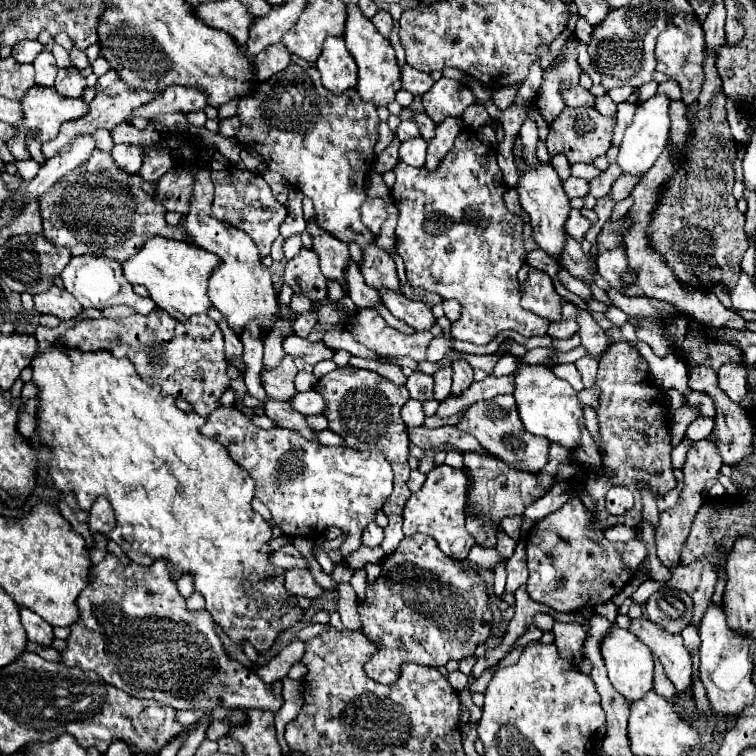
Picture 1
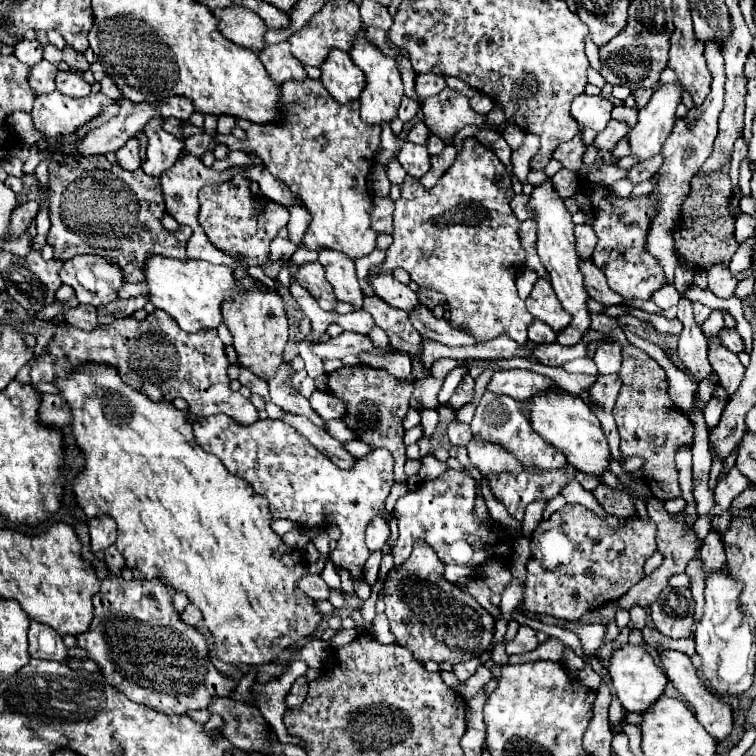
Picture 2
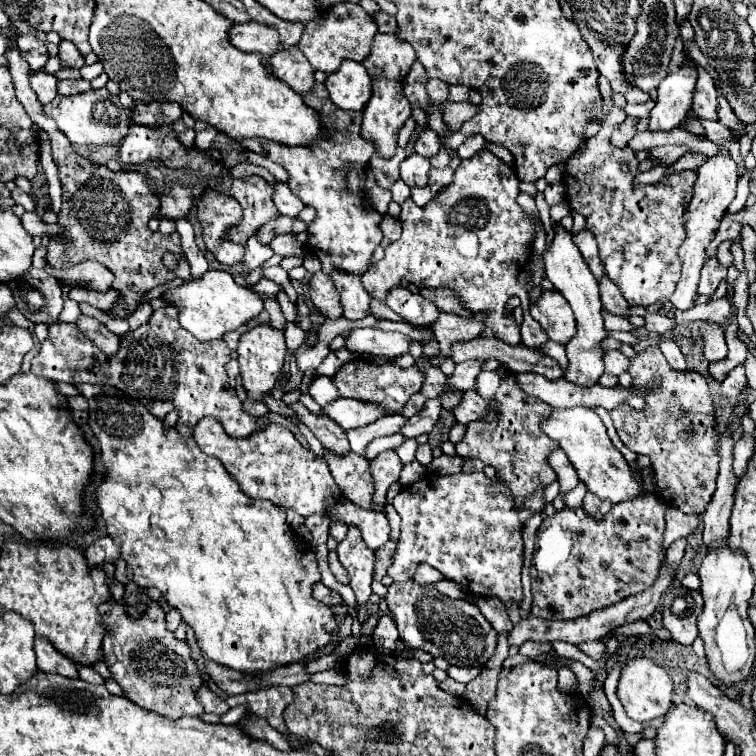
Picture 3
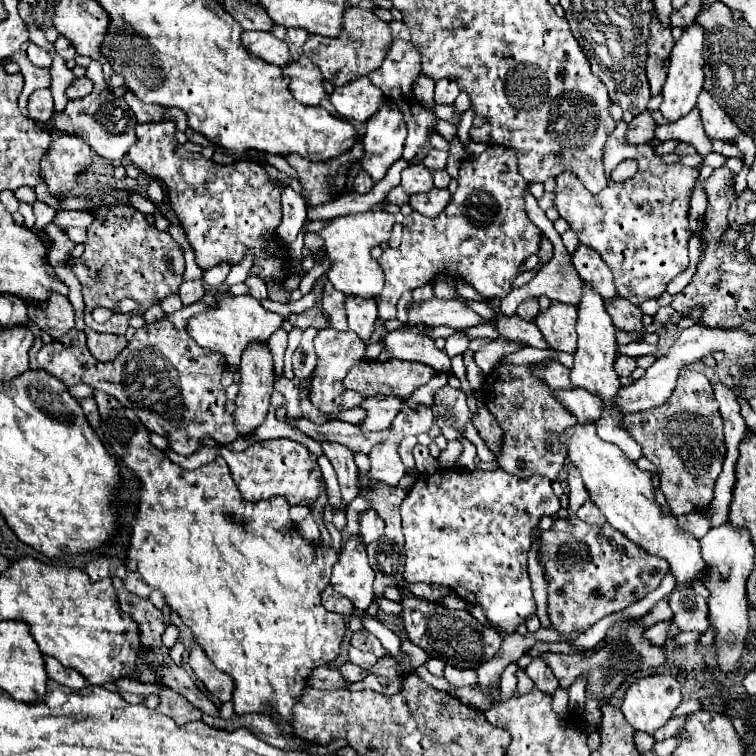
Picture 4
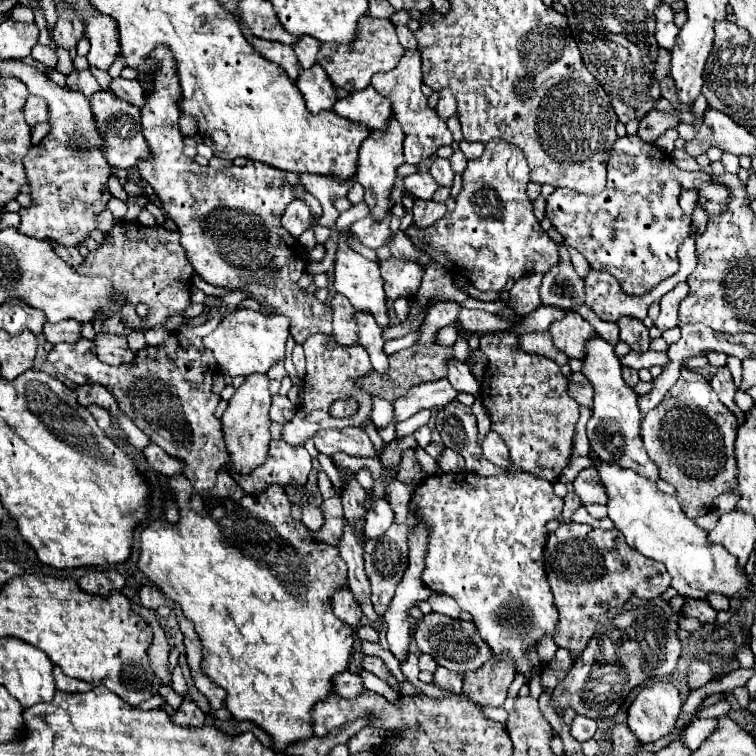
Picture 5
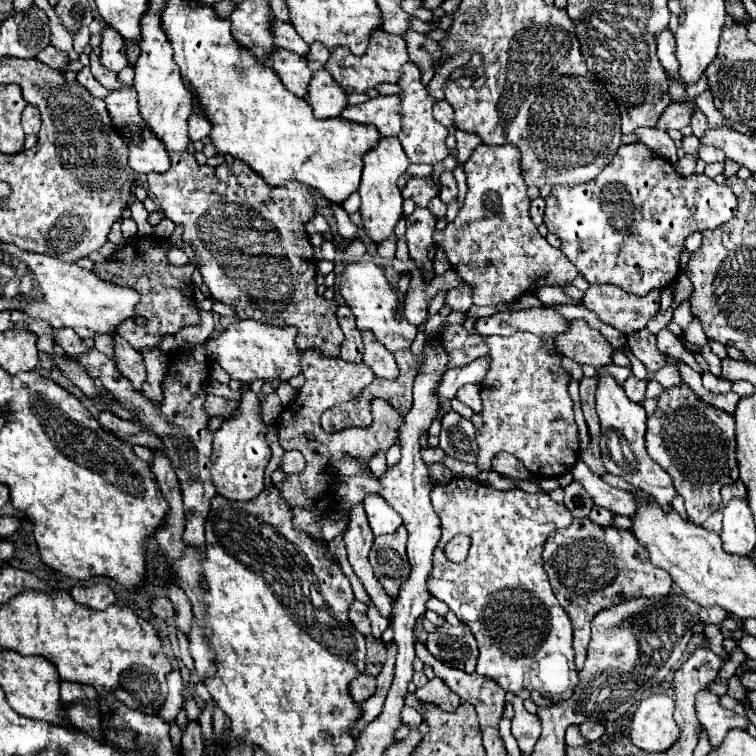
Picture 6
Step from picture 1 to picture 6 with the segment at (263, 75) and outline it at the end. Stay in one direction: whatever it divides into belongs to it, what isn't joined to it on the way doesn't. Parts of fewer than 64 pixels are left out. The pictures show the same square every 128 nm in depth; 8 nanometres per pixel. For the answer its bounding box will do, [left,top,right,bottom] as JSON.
[306,68,348,118]

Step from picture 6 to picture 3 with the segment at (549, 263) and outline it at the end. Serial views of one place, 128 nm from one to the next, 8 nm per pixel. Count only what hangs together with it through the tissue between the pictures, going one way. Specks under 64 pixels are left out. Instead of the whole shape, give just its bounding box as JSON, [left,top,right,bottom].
[362,150,536,346]

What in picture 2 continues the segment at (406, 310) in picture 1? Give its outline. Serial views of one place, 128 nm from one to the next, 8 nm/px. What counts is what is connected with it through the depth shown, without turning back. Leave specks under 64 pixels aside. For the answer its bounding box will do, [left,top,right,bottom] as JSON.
[408,306,478,348]

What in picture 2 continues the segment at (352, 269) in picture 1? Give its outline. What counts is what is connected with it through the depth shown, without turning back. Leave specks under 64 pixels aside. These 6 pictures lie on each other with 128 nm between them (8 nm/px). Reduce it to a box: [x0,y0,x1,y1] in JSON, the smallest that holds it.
[364,296,430,380]

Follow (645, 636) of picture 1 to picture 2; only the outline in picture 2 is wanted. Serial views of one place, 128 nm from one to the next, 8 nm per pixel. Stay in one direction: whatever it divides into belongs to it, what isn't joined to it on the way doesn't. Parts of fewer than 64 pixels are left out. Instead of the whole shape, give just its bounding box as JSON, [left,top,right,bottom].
[660,650,734,740]

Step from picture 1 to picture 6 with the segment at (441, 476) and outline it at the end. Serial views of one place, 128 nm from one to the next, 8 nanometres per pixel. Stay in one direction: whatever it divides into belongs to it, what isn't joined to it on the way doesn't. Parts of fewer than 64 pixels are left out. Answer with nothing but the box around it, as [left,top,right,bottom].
[428,478,578,704]

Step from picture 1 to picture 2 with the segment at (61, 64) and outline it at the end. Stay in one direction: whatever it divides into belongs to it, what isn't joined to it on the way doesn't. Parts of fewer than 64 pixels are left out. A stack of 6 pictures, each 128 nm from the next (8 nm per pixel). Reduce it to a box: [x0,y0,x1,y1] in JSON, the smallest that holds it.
[43,44,62,67]

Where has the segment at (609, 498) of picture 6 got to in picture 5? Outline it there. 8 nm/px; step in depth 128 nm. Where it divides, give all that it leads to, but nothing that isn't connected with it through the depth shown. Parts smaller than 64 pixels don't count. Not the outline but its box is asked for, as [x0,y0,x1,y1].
[572,468,608,504]

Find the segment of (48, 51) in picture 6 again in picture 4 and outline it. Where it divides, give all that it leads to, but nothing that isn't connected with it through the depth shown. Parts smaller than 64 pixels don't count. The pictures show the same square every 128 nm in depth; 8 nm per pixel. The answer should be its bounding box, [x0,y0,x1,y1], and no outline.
[20,42,52,68]

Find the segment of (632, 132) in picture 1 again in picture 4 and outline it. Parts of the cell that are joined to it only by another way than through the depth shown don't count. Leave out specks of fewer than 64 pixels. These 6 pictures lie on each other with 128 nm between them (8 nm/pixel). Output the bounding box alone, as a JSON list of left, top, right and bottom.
[660,20,706,122]

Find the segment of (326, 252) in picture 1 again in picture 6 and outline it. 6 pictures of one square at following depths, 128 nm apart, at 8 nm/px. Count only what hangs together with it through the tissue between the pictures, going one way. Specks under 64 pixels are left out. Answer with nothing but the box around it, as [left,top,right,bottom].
[362,332,400,380]

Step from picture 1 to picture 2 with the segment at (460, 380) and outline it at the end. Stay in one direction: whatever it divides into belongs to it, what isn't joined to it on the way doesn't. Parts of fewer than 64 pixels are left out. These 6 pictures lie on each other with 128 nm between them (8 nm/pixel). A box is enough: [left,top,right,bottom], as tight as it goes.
[450,376,474,412]

